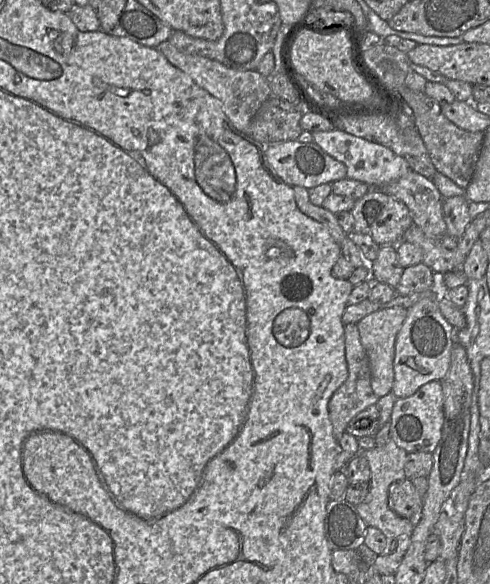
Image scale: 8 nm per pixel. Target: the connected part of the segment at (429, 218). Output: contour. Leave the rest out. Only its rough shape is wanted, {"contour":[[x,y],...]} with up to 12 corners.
{"contour":[[409,170],[377,188],[402,201],[412,224],[428,236],[447,234],[443,198]]}

